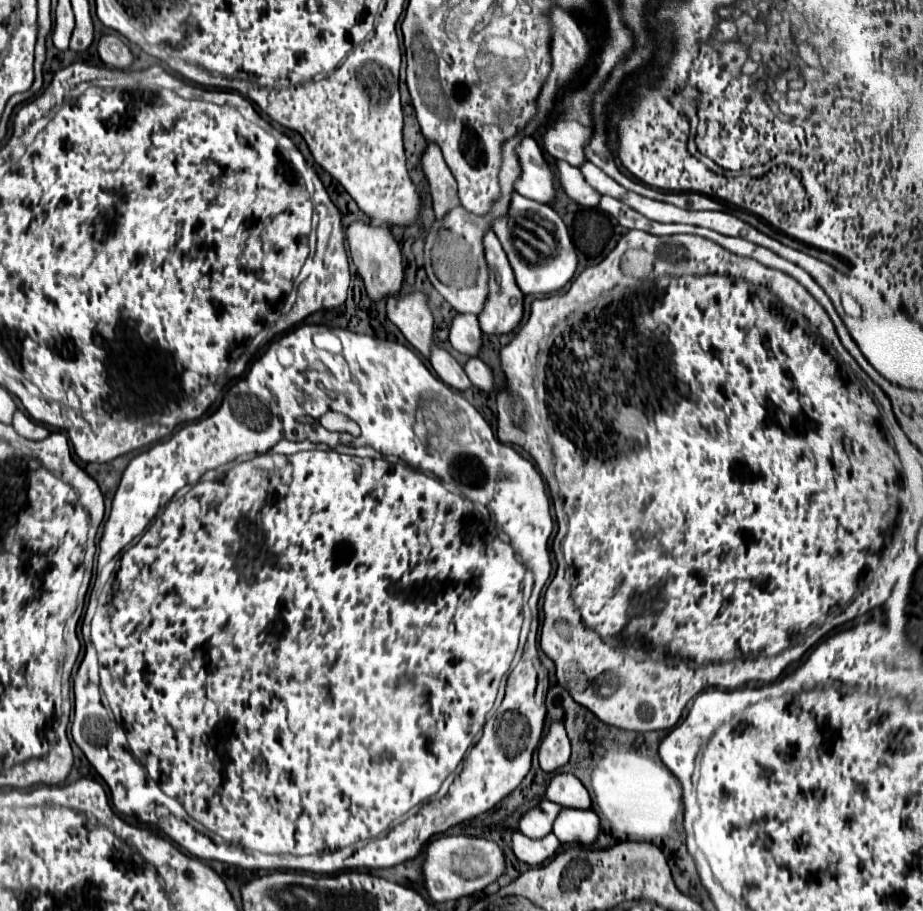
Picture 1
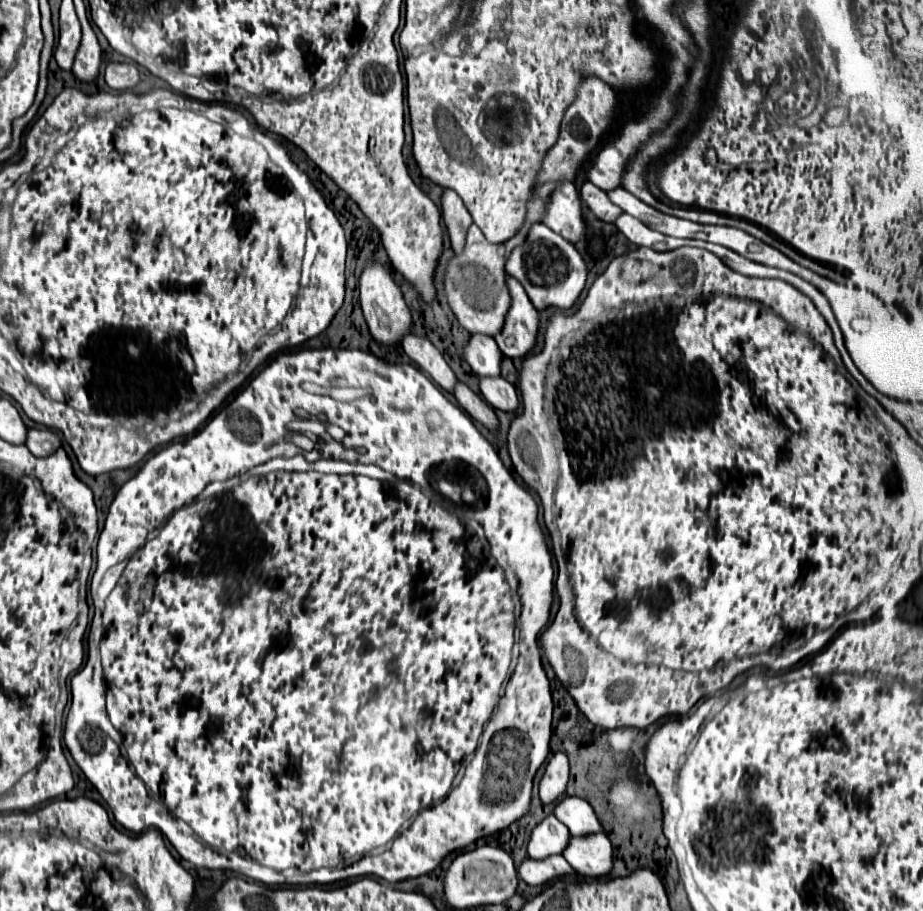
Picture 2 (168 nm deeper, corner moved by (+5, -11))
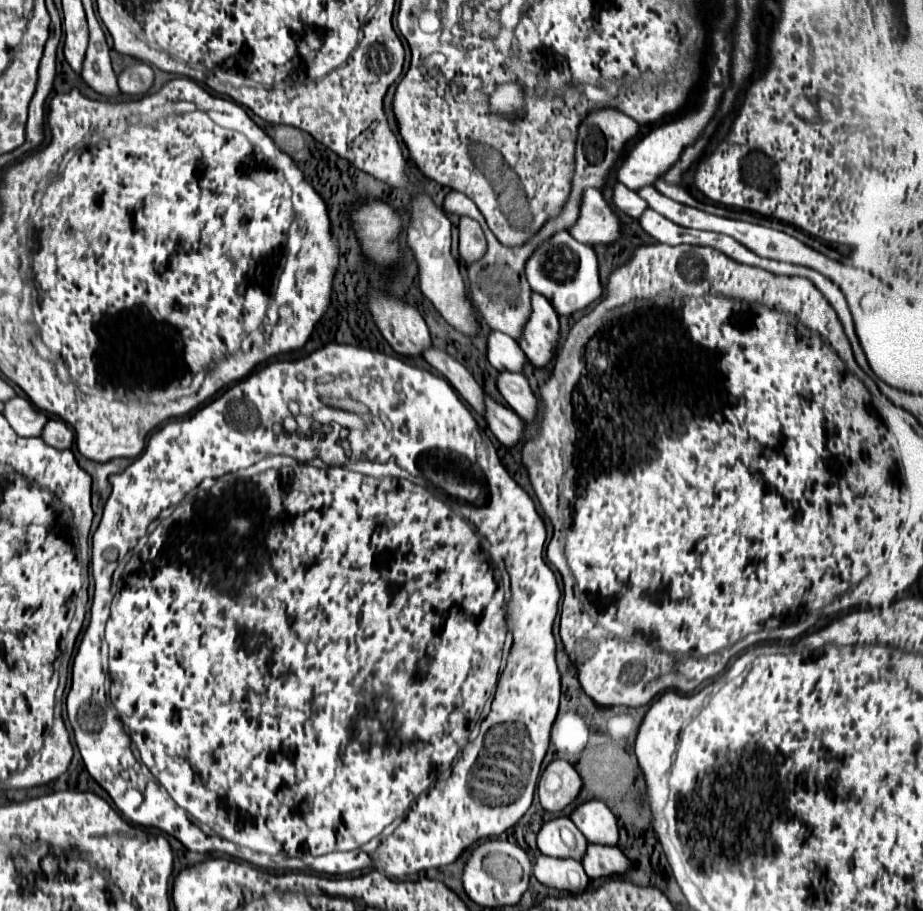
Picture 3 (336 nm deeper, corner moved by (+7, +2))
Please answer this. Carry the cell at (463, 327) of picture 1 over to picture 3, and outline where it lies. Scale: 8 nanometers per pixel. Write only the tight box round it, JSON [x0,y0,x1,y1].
[488,332,526,372]

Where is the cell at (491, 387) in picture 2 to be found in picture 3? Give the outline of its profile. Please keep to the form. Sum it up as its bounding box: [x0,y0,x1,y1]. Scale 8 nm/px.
[498,372,538,422]

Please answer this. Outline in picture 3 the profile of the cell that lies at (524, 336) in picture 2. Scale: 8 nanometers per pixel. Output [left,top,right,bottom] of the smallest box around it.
[518,294,560,368]

